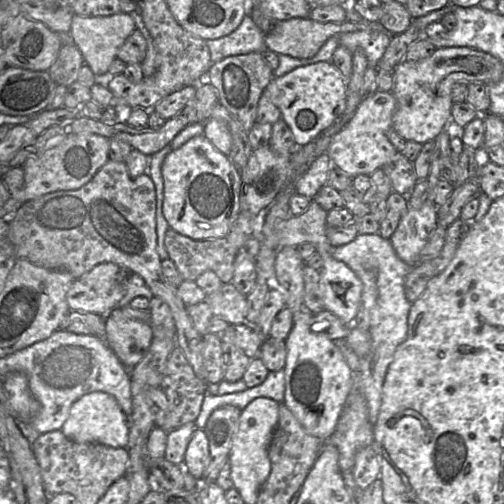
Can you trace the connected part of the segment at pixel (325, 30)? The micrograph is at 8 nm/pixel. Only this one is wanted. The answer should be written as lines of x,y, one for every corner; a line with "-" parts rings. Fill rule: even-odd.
290,18
274,22
265,36
268,50
278,55
312,58
332,36
369,28
364,22
322,23
310,18

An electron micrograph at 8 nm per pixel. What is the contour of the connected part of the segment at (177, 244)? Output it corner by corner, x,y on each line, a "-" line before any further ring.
169,228
164,244
183,280
195,281
203,272
211,270
223,284
232,283
238,251
227,237
194,240

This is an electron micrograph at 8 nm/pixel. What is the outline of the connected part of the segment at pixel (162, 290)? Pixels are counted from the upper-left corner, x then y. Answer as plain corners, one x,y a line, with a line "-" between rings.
108,160
93,176
93,178
80,187
77,190
69,190
69,191
56,191
46,195
43,195
39,198
29,200
25,202
20,208
8,218
8,235
9,239
12,242
15,254
17,259
26,259
31,263
46,268
50,270
64,270
69,272
74,279
78,279
84,273
90,271
93,267
98,264
111,262
117,264
118,266
126,269
130,273
140,275
145,281
146,285
151,290
153,296
159,297
162,299
170,308
175,328
176,328
176,344
183,351
186,359
192,366
195,374
202,380
205,380
205,370
203,365
203,355
202,355
202,336
196,331
193,326
193,323
186,311
186,306
177,294
177,287
172,285
163,275
162,272
162,260
160,259
157,253
157,231
156,231
156,190
154,183
150,176
147,173
143,173
139,176
131,176
125,162
117,162
113,160

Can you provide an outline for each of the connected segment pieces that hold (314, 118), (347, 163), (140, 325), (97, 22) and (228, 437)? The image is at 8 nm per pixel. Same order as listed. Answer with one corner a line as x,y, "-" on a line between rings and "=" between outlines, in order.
331,61
299,66
282,76
274,76
263,94
267,94
281,111
281,117
290,127
297,146
315,140
346,108
346,80
=
377,91
364,97
352,118
333,137
327,149
332,164
355,177
360,174
371,175
390,162
398,152
388,138
389,131
393,128
395,109
396,99
392,92
=
114,308
106,319
105,342
128,369
136,366
147,353
153,333
150,323
126,317
123,308
=
128,13
102,17
85,17
74,14
71,21
69,34
71,41
81,52
85,64
99,79
109,79
108,69
116,58
119,48
123,45
127,37
136,29
135,23
=
223,405
210,414
204,427
209,443
209,462
201,478
202,483
215,482
223,464
228,461
241,411
236,406

